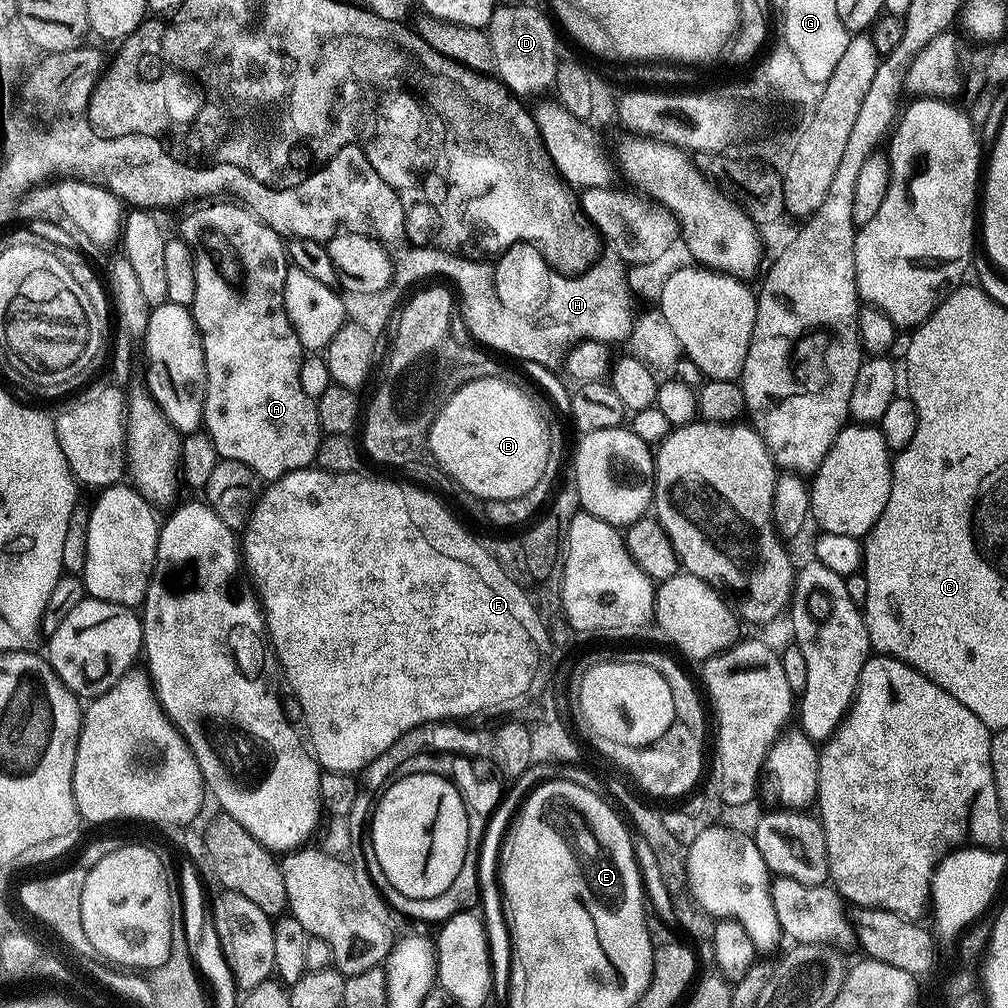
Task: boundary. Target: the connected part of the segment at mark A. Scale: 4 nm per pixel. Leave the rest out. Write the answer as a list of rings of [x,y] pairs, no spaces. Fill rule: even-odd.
[[[220,202],[209,203],[212,204],[209,208],[200,208],[189,218],[189,234],[187,233],[189,237],[196,236],[199,234],[200,228],[204,228],[200,232],[200,249],[197,247],[194,252],[196,293],[194,294],[194,302],[190,305],[190,311],[196,320],[196,328],[200,331],[200,341],[204,347],[206,378],[208,379],[208,385],[204,391],[204,422],[202,428],[214,442],[219,459],[242,462],[242,466],[250,466],[250,470],[254,470],[261,481],[271,482],[278,479],[279,476],[285,476],[288,472],[309,467],[315,461],[316,451],[322,439],[316,401],[311,400],[302,390],[301,384],[298,383],[298,370],[305,358],[306,350],[301,346],[300,339],[292,328],[292,324],[288,321],[288,315],[284,309],[284,283],[286,282],[290,261],[285,241],[274,230],[270,230],[270,226],[266,226],[257,216],[253,216],[247,207],[236,202],[233,202],[234,204],[216,203]]]

